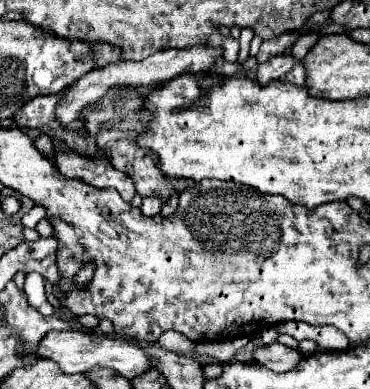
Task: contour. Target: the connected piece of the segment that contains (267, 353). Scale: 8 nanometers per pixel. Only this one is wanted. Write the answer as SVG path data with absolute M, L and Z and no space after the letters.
M278 341L272 345L256 347L256 351L254 351L254 361L276 373L296 369L300 359L302 359L302 353L298 349L290 349Z

